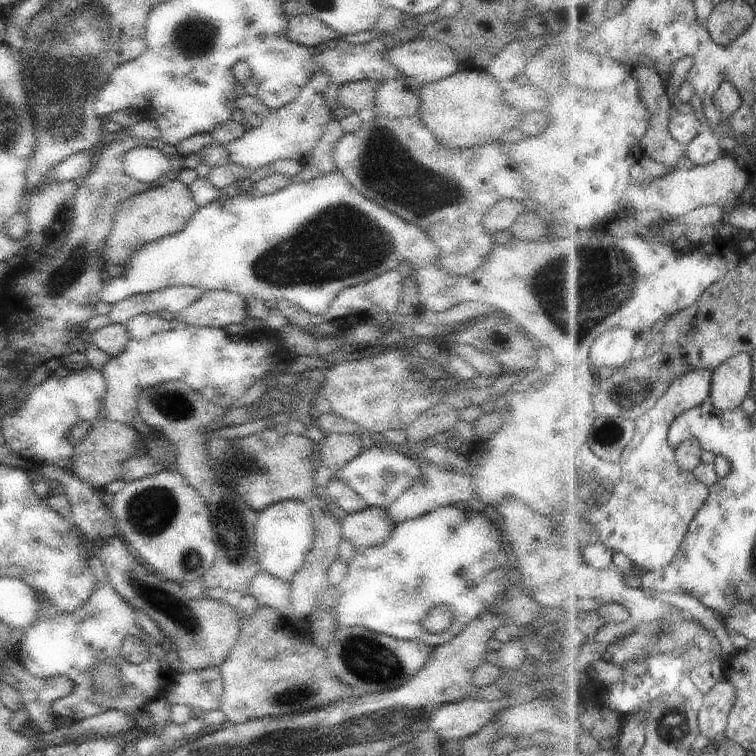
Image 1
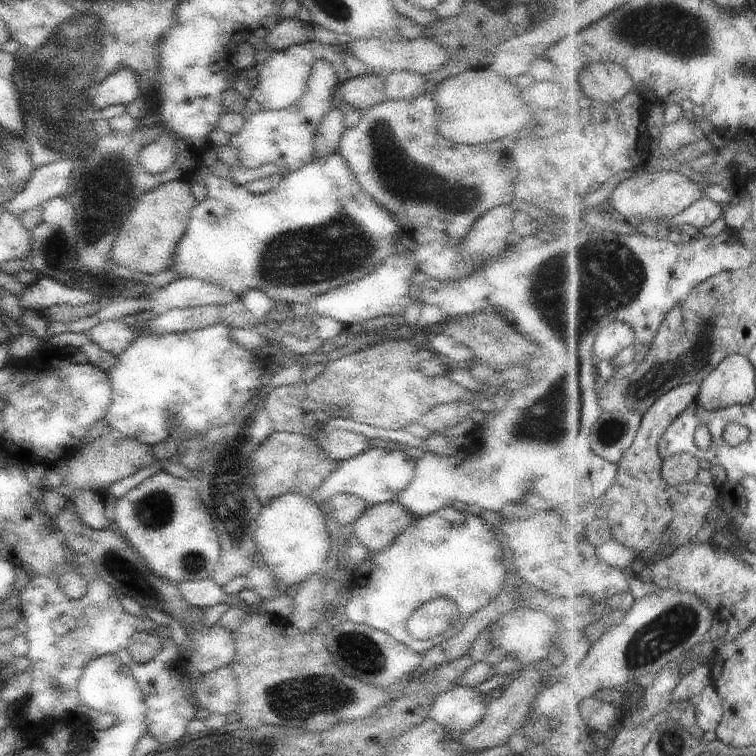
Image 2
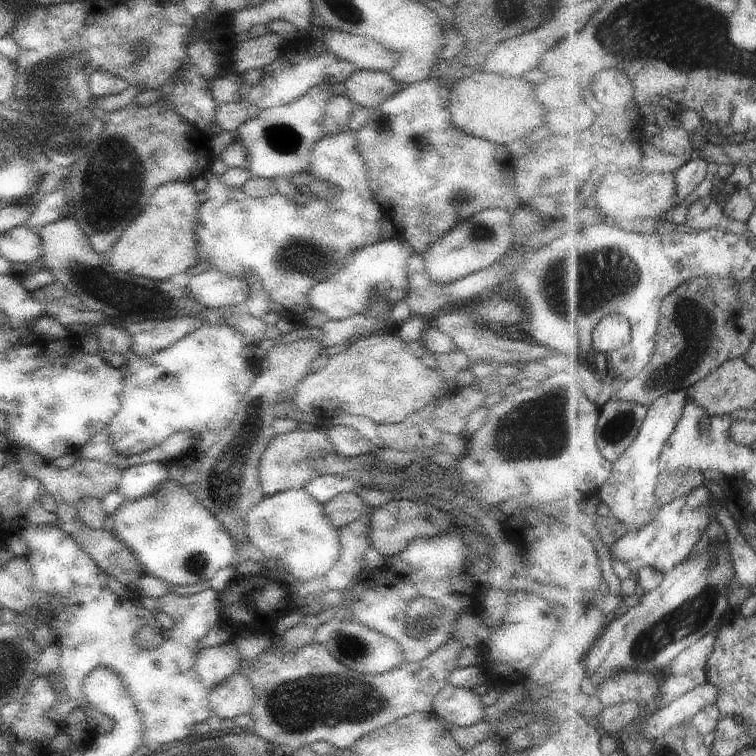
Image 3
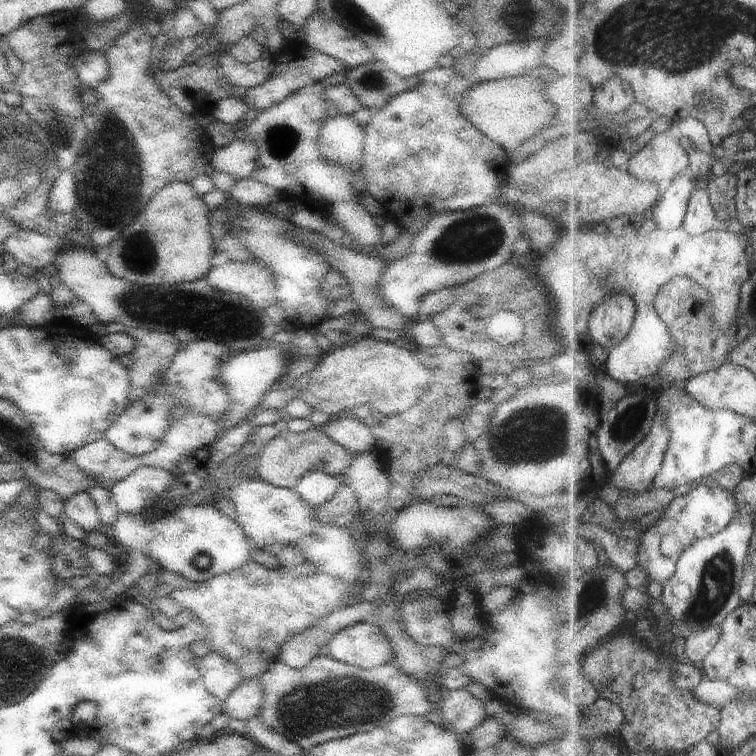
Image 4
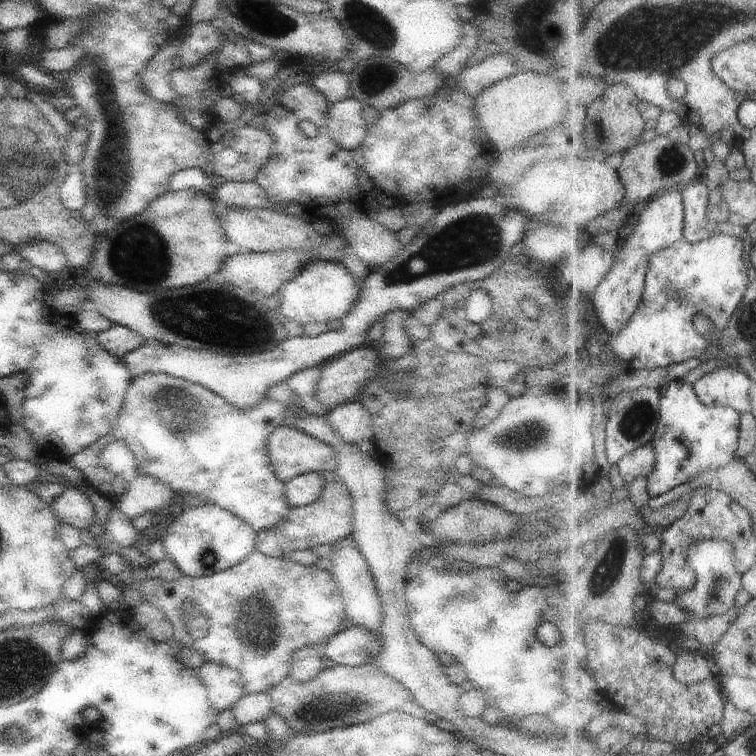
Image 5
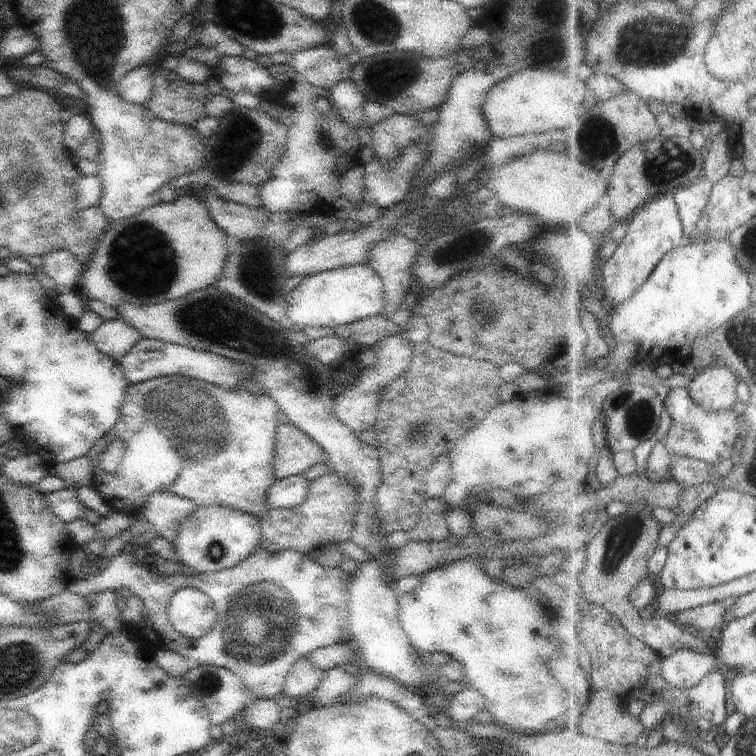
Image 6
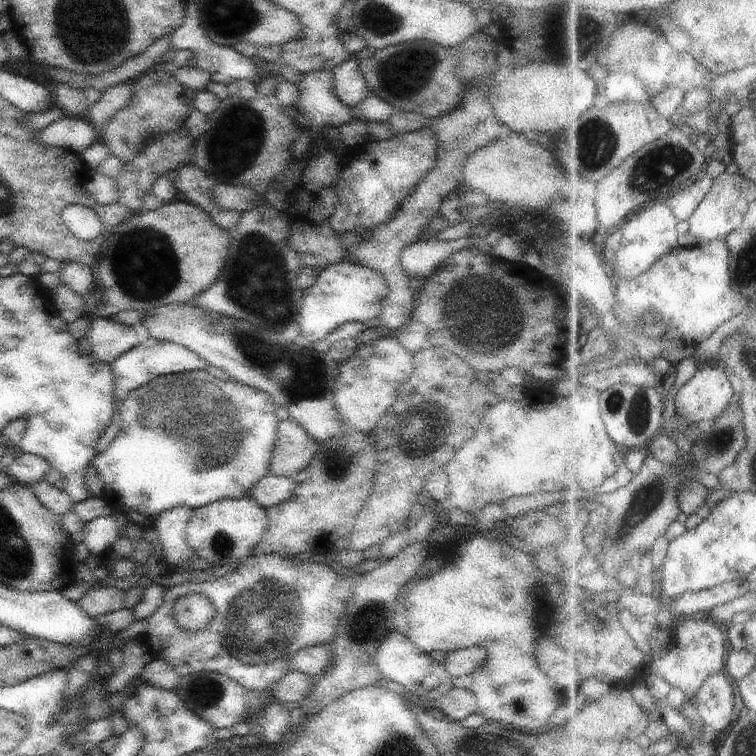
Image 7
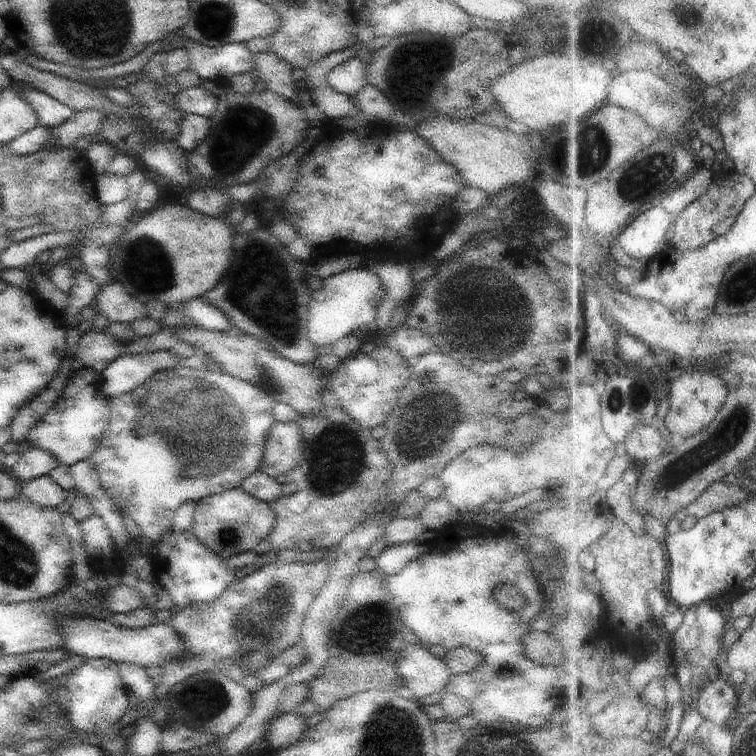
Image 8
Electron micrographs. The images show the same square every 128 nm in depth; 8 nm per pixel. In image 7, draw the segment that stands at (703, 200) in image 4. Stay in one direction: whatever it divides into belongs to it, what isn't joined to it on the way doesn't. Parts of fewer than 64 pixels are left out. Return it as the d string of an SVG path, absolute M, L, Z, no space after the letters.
M704 171L690 184L677 190L664 199L665 204L677 216L677 221L685 221L697 209L697 206L712 191L715 180Z

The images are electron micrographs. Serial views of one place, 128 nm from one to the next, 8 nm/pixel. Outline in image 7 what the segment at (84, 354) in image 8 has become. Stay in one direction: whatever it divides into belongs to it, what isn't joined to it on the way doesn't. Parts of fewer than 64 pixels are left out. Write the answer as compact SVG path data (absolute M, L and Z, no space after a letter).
M111 316L93 318L84 337L89 342L90 354L109 365L139 344L133 327L122 325Z

